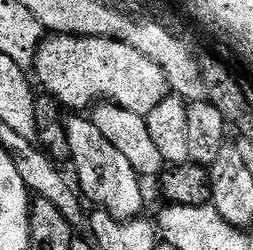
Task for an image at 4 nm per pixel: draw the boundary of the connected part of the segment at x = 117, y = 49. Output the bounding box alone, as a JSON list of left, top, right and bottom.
[36,34,171,118]

